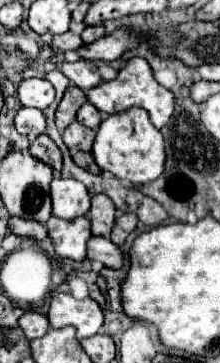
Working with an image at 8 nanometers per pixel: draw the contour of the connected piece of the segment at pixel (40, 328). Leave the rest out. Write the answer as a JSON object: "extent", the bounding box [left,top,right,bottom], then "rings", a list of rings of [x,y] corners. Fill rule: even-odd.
{"extent":[18,311,50,341],"rings":[[[36,311],[24,313],[24,315],[18,319],[18,325],[24,329],[24,333],[26,333],[26,337],[28,337],[30,341],[46,335],[48,329],[50,329],[48,317],[42,315],[42,313],[36,313]]]}

